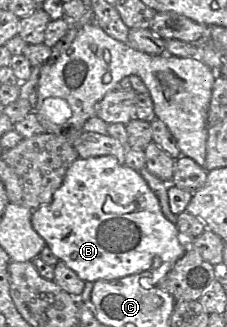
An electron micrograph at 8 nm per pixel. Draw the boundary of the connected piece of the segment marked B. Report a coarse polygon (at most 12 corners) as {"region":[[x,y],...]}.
{"region":[[78,158],[31,222],[85,284],[189,246],[139,172]]}

